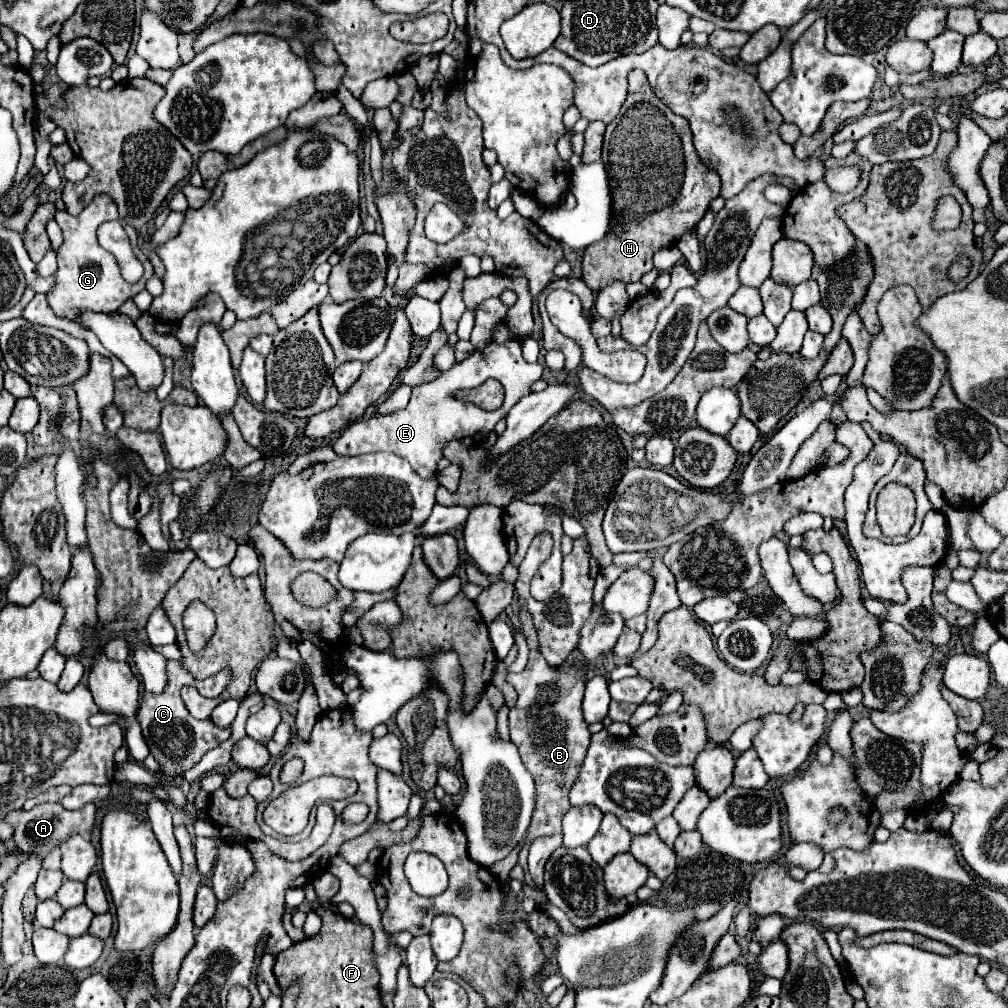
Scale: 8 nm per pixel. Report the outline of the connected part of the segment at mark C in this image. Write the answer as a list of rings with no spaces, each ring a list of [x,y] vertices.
[[[172,660],[167,662],[166,674],[168,674],[168,684],[162,694],[144,692],[140,710],[138,710],[138,722],[142,726],[142,736],[150,748],[150,754],[158,760],[162,774],[174,778],[174,776],[180,776],[184,770],[192,768],[194,764],[198,764],[198,760],[208,750],[216,748],[218,744],[222,744],[224,740],[230,738],[230,728],[218,728],[212,720],[196,720],[190,716],[190,712],[186,710],[186,706],[182,702],[181,688],[187,685],[194,686],[202,696],[216,698],[226,688],[230,674],[220,672],[206,680],[196,680],[188,671],[182,670],[177,661]]]

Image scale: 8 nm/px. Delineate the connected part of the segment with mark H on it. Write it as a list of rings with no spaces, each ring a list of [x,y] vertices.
[[[632,70],[628,74],[628,98],[620,108],[614,122],[608,124],[604,134],[604,148],[602,148],[602,162],[606,164],[614,208],[614,224],[606,234],[606,240],[594,242],[584,250],[582,258],[582,280],[594,292],[606,288],[608,284],[622,280],[622,282],[638,282],[642,274],[652,270],[652,254],[664,246],[672,246],[680,234],[694,228],[704,212],[708,210],[710,202],[720,194],[720,180],[718,172],[702,164],[698,160],[698,152],[694,152],[692,132],[686,118],[674,114],[666,104],[662,104],[642,70]]]

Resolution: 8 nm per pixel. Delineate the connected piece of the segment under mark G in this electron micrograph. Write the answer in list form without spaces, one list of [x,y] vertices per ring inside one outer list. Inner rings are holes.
[[[104,194],[94,196],[94,200],[78,216],[66,214],[64,210],[56,210],[54,220],[62,228],[62,236],[64,236],[64,242],[62,242],[62,246],[56,252],[58,254],[58,270],[54,274],[56,282],[54,282],[54,288],[50,288],[50,292],[46,294],[48,304],[54,310],[54,314],[58,314],[62,318],[68,318],[68,320],[74,320],[76,324],[80,324],[78,312],[82,312],[82,310],[116,312],[118,306],[124,300],[128,300],[134,294],[138,294],[144,288],[144,284],[148,282],[148,278],[154,274],[150,260],[138,248],[138,236],[136,236],[136,230],[132,226],[124,224],[124,230],[126,230],[126,234],[130,238],[130,244],[132,244],[136,256],[144,264],[144,276],[142,276],[142,280],[138,284],[128,284],[120,276],[120,268],[118,268],[114,256],[110,252],[106,252],[98,244],[98,240],[96,240],[96,228],[102,222],[106,222],[106,220],[120,220],[116,204],[110,200],[110,196],[104,196]]]

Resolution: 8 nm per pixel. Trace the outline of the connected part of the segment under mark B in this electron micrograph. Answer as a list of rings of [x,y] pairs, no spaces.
[[[520,612],[524,624],[524,634],[530,646],[530,660],[520,674],[508,674],[510,682],[518,692],[518,702],[510,710],[510,740],[518,746],[526,770],[536,782],[536,808],[532,814],[532,824],[528,828],[528,838],[520,850],[518,864],[526,866],[528,844],[538,836],[552,836],[560,832],[562,816],[570,808],[568,792],[576,780],[578,768],[586,756],[590,744],[590,732],[582,718],[582,696],[584,696],[584,674],[580,666],[568,666],[564,670],[550,668],[538,650],[536,630],[530,616]]]

